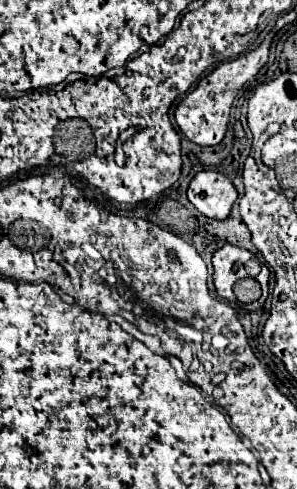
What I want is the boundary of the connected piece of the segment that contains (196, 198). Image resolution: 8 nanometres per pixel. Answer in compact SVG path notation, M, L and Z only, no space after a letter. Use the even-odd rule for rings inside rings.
M219 171L197 173L187 189L189 201L209 219L227 219L237 199L237 189Z

